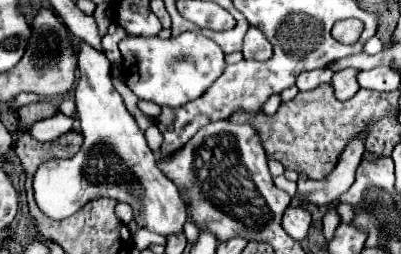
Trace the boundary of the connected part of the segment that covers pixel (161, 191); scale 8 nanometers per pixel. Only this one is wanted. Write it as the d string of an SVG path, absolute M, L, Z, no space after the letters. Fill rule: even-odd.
M82 43L78 51L78 69L80 83L76 87L76 109L84 143L72 159L46 161L38 167L34 175L34 195L40 211L52 219L66 219L88 201L112 197L136 207L134 221L138 227L164 237L182 233L182 227L188 221L186 203L176 185L156 167L156 155L146 145L144 133L114 89L110 81L110 61L102 51ZM118 161L128 167L128 173L118 175Z

